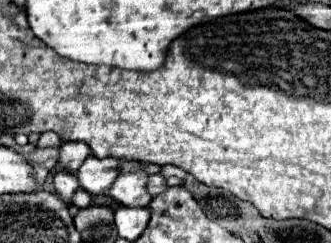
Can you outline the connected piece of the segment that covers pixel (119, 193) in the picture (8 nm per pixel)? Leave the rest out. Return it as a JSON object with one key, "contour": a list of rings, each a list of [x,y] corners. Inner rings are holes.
{"contour":[[[144,171],[118,175],[114,185],[108,189],[108,195],[126,207],[148,207],[152,195],[146,191],[148,175]]]}

